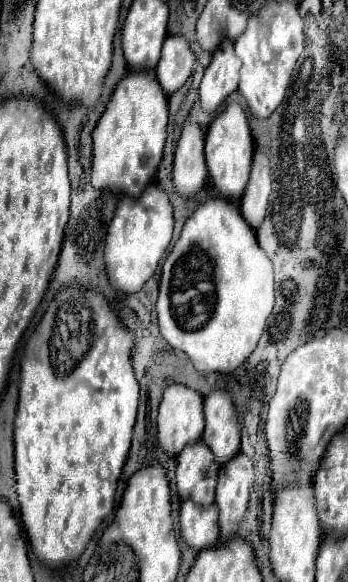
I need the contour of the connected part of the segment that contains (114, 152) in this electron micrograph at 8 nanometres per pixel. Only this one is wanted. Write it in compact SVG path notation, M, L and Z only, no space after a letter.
M129 71L113 89L109 103L97 127L93 131L93 169L91 169L91 183L95 189L111 189L129 197L139 197L145 185L153 181L159 161L163 157L165 145L165 127L167 127L167 95L163 93L161 85L155 79L153 71Z

